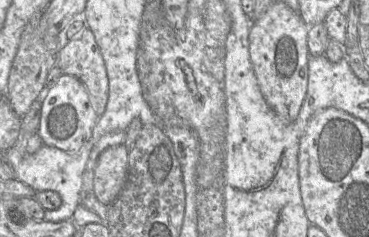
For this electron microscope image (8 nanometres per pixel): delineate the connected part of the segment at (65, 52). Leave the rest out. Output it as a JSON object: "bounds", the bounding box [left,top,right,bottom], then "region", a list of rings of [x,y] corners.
{"bounds":[57,27,109,116],"region":[[[85,27],[60,49],[57,66],[85,85],[93,108],[102,116],[108,102],[109,81],[102,53],[90,28]]]}

